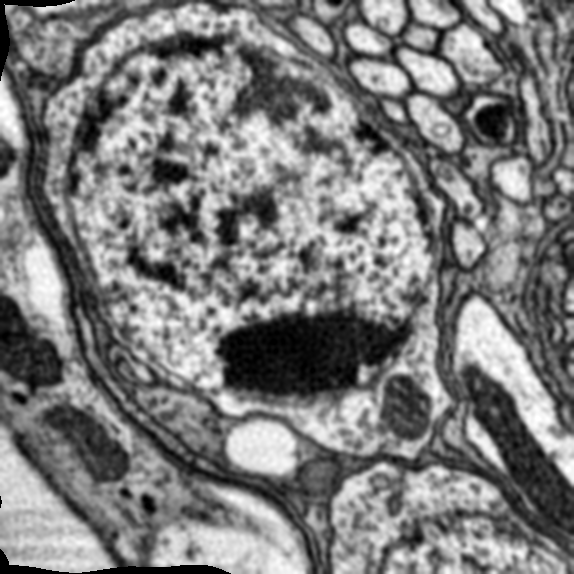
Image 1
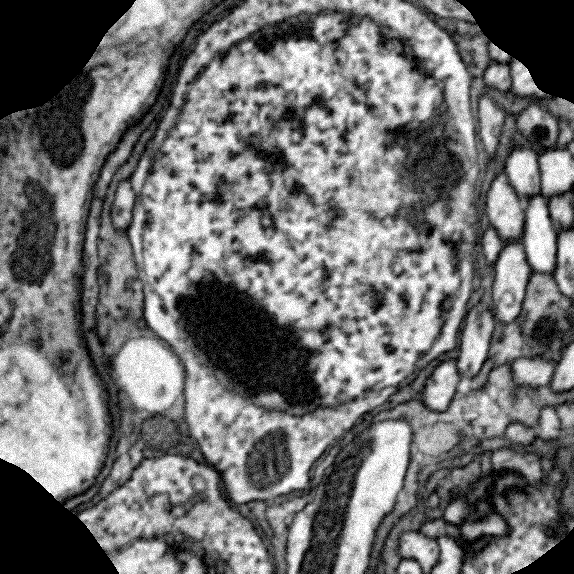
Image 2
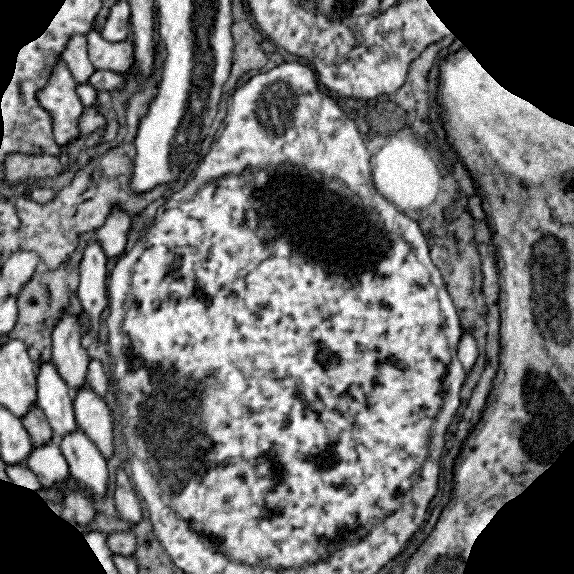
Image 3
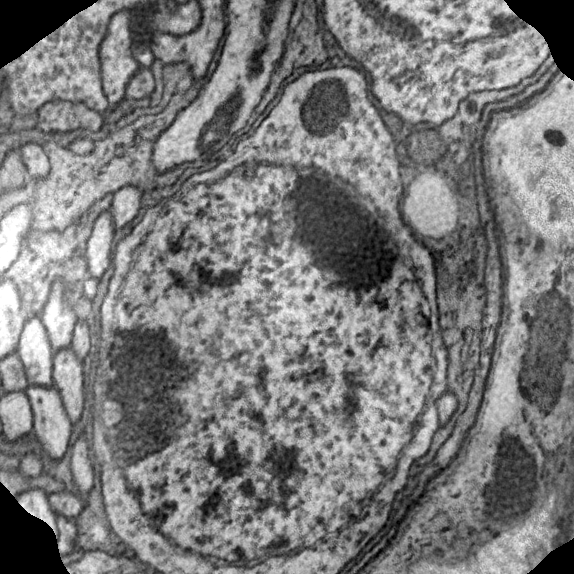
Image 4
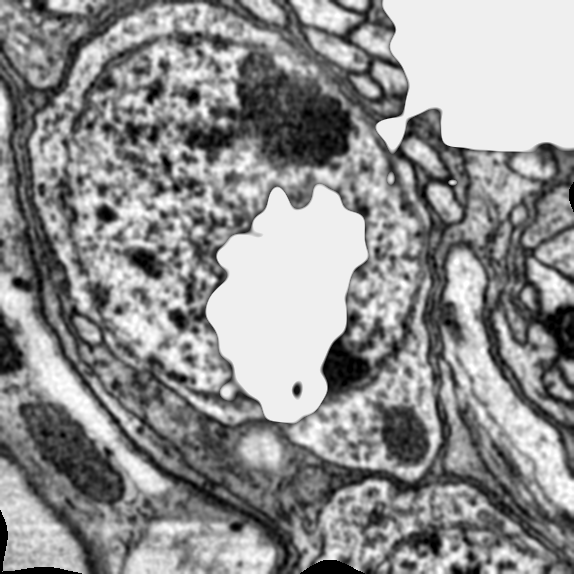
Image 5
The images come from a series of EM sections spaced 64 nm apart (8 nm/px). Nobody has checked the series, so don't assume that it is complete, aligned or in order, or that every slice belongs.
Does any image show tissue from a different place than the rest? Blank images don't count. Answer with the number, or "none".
none

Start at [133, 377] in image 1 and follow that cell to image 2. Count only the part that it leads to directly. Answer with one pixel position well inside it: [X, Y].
[123, 203]

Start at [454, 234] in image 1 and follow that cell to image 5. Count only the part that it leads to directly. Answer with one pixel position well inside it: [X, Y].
[441, 196]

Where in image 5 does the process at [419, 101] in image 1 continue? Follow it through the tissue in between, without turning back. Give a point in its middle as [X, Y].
[394, 81]

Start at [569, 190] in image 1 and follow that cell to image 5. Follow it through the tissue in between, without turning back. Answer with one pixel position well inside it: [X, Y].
[528, 160]

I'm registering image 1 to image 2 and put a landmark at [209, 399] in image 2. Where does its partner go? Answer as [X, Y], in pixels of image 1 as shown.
[321, 419]

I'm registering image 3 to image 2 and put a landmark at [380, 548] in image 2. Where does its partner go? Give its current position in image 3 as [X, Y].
[145, 50]

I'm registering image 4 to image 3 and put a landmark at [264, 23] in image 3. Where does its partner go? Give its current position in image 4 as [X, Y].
[327, 25]

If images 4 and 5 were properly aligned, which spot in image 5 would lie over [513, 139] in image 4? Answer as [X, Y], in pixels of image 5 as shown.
[263, 556]

